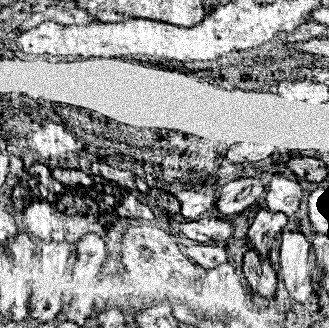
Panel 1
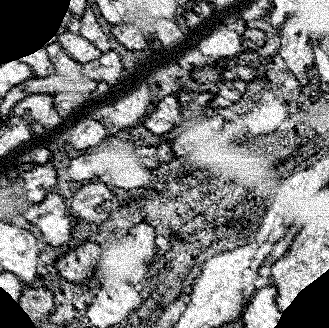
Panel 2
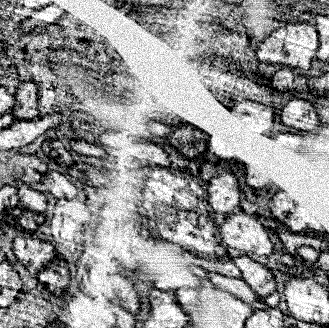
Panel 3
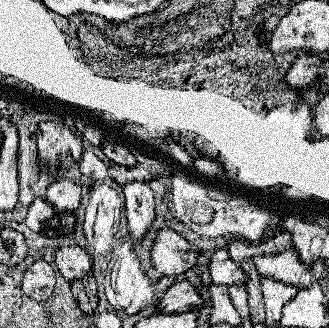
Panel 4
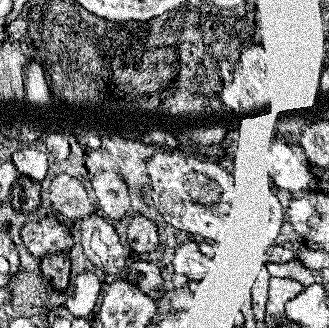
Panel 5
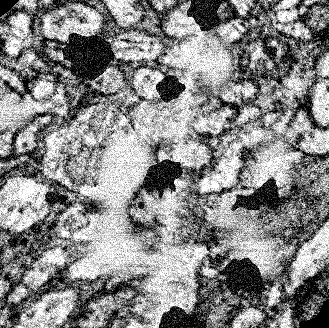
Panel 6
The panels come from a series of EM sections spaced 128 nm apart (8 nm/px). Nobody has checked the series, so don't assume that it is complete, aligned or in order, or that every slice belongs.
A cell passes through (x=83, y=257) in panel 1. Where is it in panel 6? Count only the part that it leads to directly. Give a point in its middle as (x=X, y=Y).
(x=148, y=83)

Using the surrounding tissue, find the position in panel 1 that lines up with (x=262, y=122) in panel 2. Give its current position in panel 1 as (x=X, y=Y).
(x=68, y=138)

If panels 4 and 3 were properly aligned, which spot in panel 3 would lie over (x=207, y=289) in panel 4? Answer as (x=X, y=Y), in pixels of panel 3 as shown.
(x=158, y=298)

